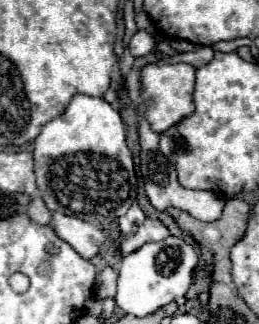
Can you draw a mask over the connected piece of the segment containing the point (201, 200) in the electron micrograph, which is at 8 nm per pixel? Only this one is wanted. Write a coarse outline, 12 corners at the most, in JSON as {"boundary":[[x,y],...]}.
{"boundary":[[139,112],[141,174],[153,208],[215,222],[223,198],[185,190]]}

